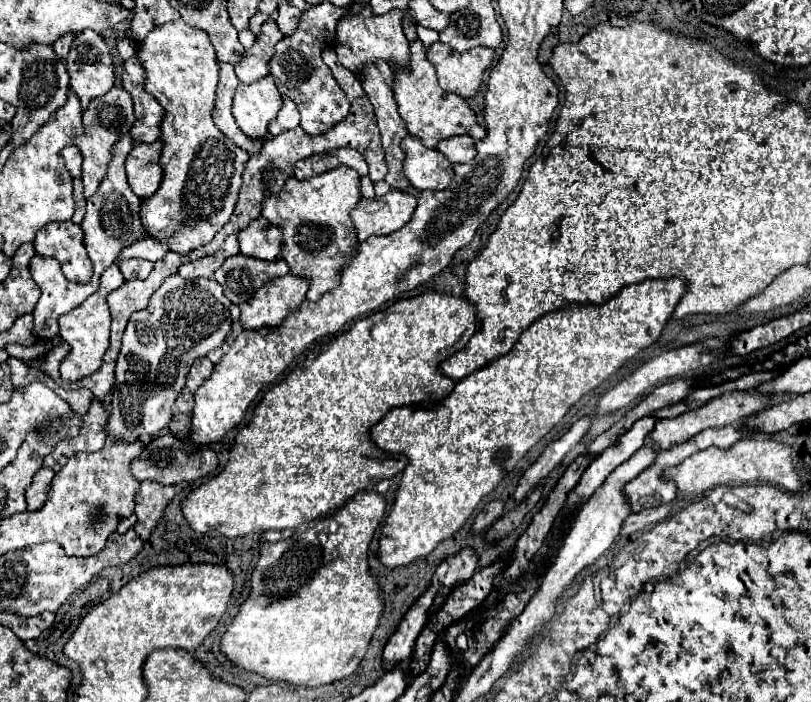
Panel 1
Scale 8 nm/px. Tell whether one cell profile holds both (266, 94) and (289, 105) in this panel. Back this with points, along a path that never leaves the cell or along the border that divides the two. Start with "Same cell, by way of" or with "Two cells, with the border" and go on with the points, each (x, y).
Two cells, with the border (270, 137), (268, 131), (269, 126), (272, 125), (274, 121), (276, 121), (277, 116), (280, 114), (284, 97)

